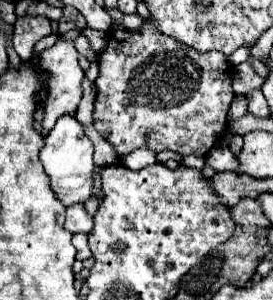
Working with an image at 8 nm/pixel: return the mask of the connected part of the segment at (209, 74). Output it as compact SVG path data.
M145 21L141 31L119 29L111 33L107 49L99 55L99 77L95 79L97 99L93 107L95 129L109 141L117 157L125 157L135 149L175 151L181 155L205 157L225 135L229 105L235 97L231 89L231 65L219 51L199 53L183 43L159 33L153 21Z

